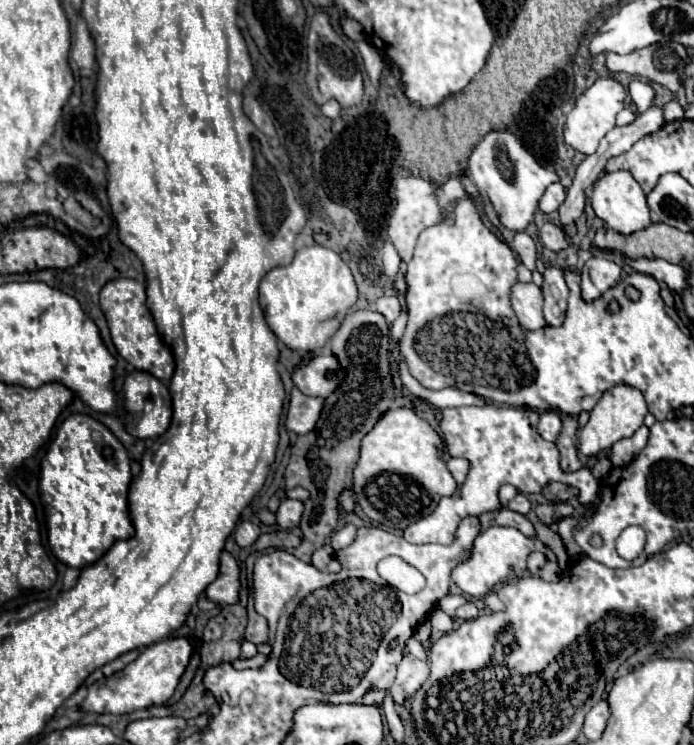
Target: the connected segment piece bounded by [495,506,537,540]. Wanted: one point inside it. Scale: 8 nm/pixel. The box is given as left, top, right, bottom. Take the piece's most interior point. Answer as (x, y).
(505, 517)

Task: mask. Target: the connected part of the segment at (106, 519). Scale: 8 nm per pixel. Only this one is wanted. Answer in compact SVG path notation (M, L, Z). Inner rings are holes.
M71 414L57 430L55 440L51 442L43 462L41 462L41 480L39 492L47 512L47 528L49 528L49 544L53 554L71 568L85 568L99 562L105 552L117 540L133 538L133 522L129 516L129 486L133 480L131 474L131 458L125 446L95 418L85 414ZM111 448L113 458L105 458L103 450Z

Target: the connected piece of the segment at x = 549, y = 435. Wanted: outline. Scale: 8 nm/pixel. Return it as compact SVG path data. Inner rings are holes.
M543 412L541 420L539 420L539 426L537 426L539 436L543 440L555 442L559 430L561 430L561 418L559 418L559 414L557 412Z

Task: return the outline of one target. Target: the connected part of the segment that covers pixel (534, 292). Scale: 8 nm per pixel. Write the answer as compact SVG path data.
M515 282L511 286L511 306L523 328L537 330L547 324L541 312L541 290L533 282Z

